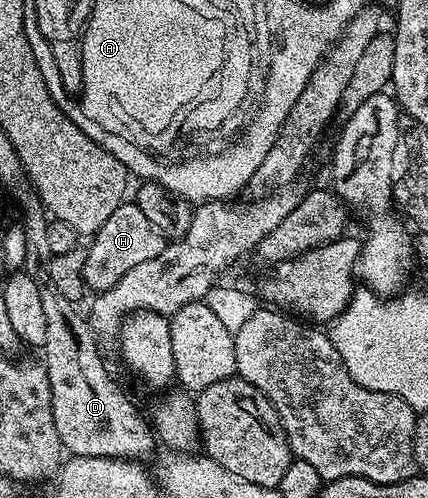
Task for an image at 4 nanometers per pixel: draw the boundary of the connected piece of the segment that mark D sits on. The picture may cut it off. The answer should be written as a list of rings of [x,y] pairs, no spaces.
[[[52,286],[41,289],[44,315],[47,321],[47,342],[43,347],[43,365],[48,372],[48,382],[52,390],[52,408],[55,412],[55,428],[59,431],[62,447],[70,455],[78,458],[124,458],[126,460],[146,460],[153,454],[155,431],[143,415],[137,411],[122,388],[109,374],[99,356],[97,336],[88,319],[77,310],[73,302],[67,300]]]

